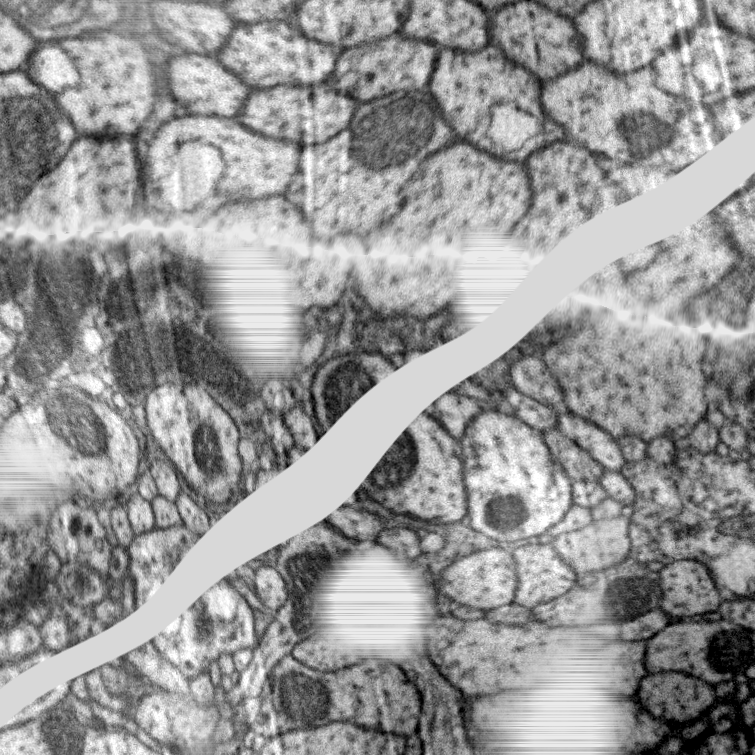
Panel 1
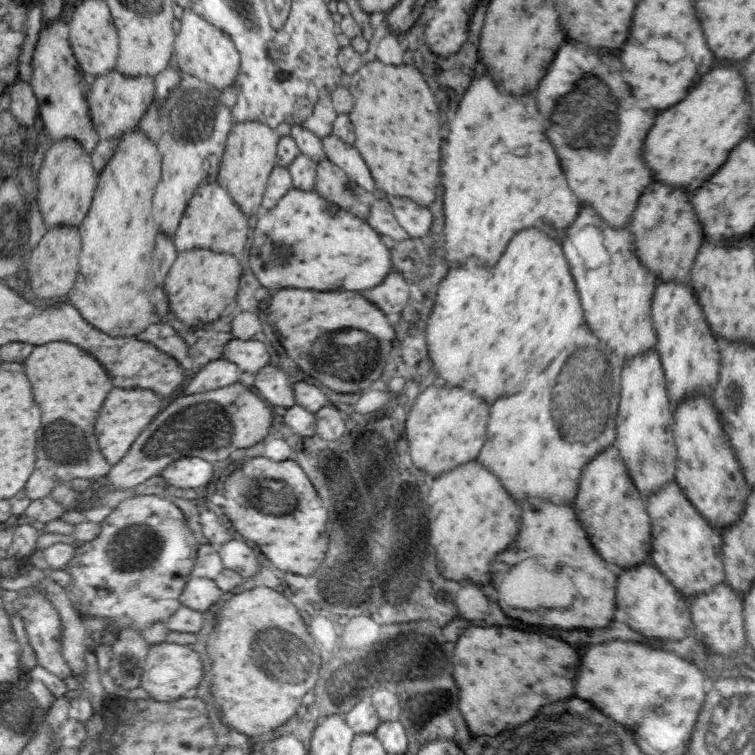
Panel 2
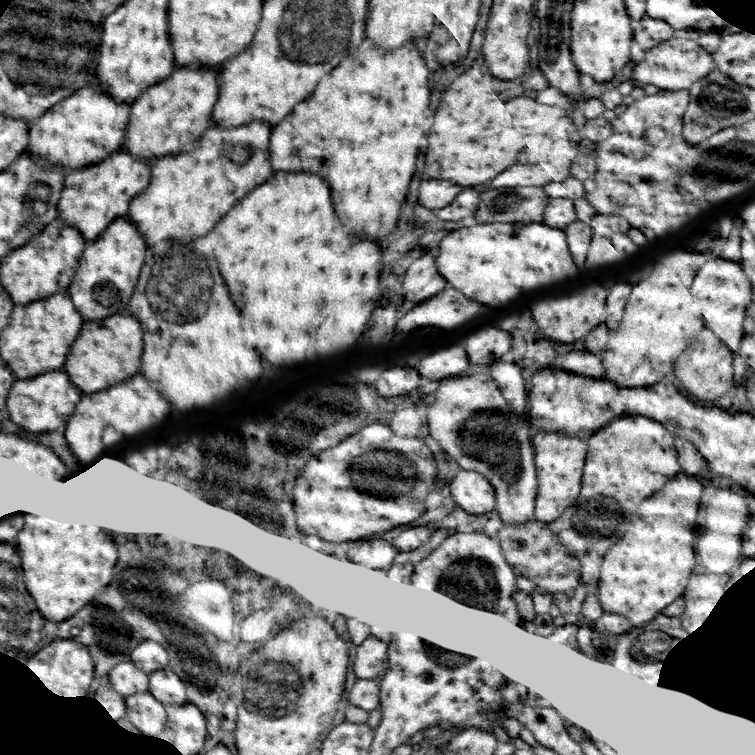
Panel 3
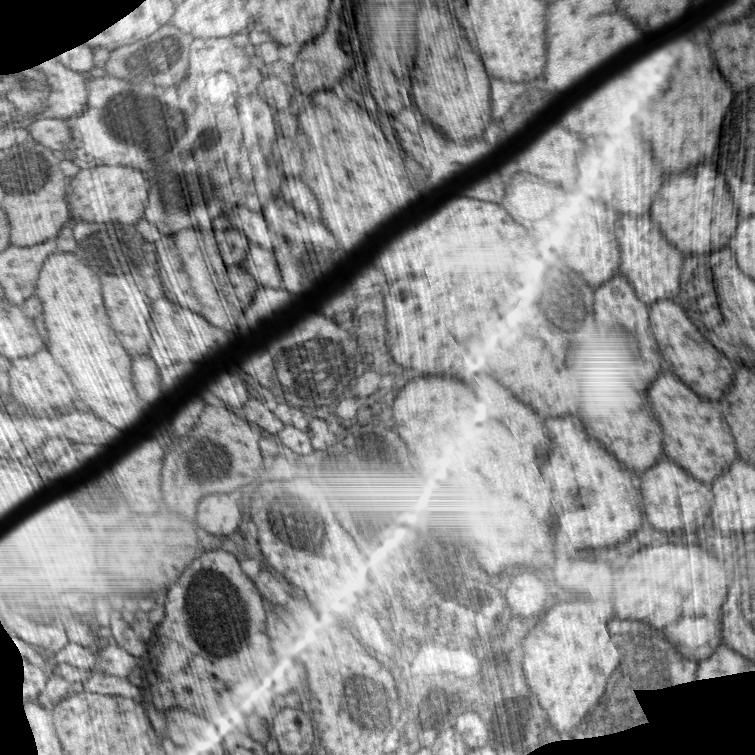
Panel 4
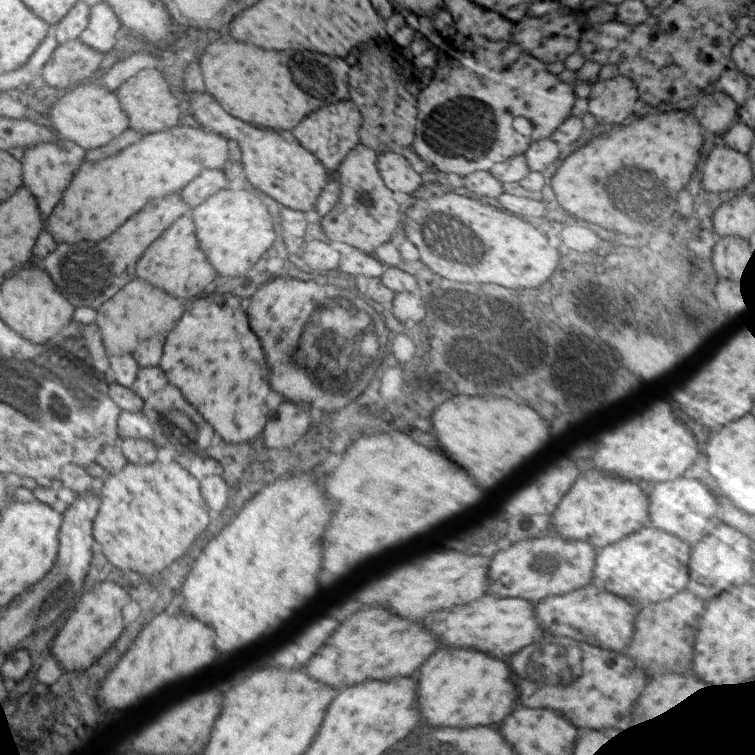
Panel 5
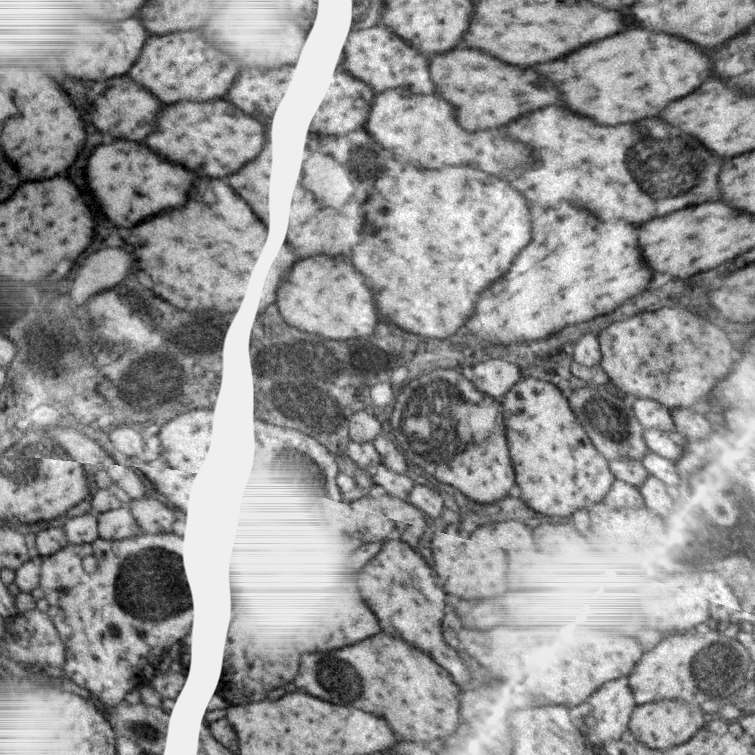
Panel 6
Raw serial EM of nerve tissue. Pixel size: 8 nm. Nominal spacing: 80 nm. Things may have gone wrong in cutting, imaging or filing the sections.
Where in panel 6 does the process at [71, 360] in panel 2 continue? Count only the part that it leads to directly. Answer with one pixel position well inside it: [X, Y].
[387, 677]

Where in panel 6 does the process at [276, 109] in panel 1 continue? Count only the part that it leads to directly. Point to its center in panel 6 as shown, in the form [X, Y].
[210, 139]

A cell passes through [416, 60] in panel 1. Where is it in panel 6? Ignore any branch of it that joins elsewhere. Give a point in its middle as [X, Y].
[335, 103]

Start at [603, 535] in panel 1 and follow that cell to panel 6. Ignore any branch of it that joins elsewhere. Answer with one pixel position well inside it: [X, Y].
[635, 538]

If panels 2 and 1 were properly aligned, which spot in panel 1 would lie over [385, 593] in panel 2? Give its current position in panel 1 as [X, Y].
[121, 319]

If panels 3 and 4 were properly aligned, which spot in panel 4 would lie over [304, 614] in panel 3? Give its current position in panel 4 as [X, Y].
[351, 625]

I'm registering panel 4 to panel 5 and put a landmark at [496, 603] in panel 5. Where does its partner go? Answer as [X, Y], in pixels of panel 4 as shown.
[631, 285]

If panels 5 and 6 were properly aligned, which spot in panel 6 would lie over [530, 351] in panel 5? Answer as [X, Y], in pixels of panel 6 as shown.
[271, 360]

